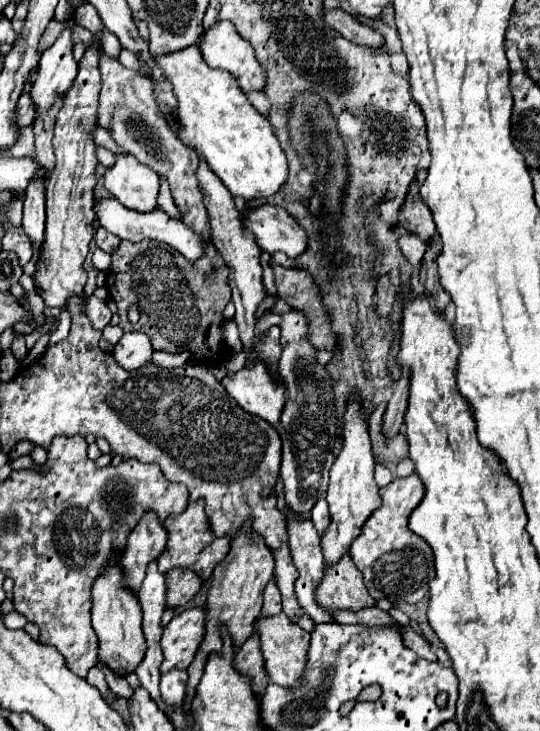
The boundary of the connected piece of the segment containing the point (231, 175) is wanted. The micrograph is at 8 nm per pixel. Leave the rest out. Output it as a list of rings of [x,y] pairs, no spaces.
[[[196,45],[156,57],[156,65],[174,85],[182,143],[194,147],[206,159],[232,197],[254,201],[278,193],[288,179],[286,155],[268,119],[252,107],[230,73],[208,67]]]

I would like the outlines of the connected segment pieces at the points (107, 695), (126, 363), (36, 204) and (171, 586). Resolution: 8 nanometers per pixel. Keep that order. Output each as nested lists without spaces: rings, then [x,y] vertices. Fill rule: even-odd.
[[[93,667],[88,672],[86,680],[89,684],[95,686],[101,693],[103,699],[109,705],[112,705],[114,702],[114,698],[111,696],[111,691],[108,687],[108,684],[105,680],[105,676],[102,672],[99,672],[99,669]]]
[[[124,333],[120,343],[114,347],[116,361],[128,371],[136,371],[148,365],[152,361],[152,353],[152,343],[144,333]]]
[[[32,181],[28,185],[28,193],[24,193],[24,217],[22,217],[22,227],[26,235],[42,247],[44,241],[44,229],[46,229],[46,205],[44,205],[44,185],[40,181]]]
[[[172,569],[166,573],[166,585],[168,585],[166,607],[176,609],[198,593],[202,579],[190,569]]]

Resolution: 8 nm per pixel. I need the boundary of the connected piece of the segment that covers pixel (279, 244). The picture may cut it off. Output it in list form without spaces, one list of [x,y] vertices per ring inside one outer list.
[[[264,205],[246,211],[244,225],[254,233],[256,243],[268,253],[282,251],[288,257],[298,257],[308,247],[306,231],[282,207]]]

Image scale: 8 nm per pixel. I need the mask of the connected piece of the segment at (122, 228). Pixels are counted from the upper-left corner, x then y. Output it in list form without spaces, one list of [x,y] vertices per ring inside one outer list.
[[[102,199],[96,203],[96,221],[100,223],[100,227],[104,227],[106,231],[110,231],[112,235],[116,235],[118,239],[126,239],[126,241],[142,241],[142,239],[156,239],[160,243],[170,245],[172,249],[176,249],[178,253],[182,253],[188,261],[196,261],[204,255],[206,245],[210,243],[206,237],[200,237],[200,233],[196,233],[192,227],[184,225],[182,219],[174,219],[170,215],[166,215],[162,209],[154,209],[150,213],[140,213],[140,211],[132,211],[126,209],[120,201],[116,199]]]

